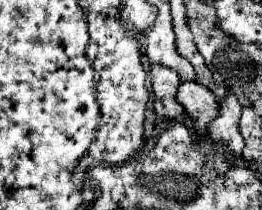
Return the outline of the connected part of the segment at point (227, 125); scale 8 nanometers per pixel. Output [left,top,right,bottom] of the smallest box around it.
[209,95,243,157]

